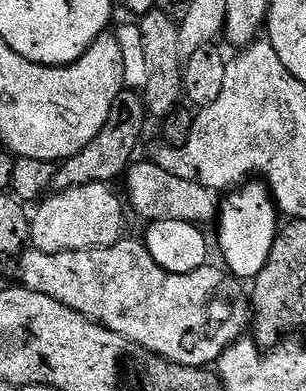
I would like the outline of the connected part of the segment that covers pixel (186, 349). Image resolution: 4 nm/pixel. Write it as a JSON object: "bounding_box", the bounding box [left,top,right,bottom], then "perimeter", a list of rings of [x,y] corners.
{"bounding_box":[17,240,251,368],"perimeter":[[[122,240],[113,246],[100,246],[94,250],[68,250],[67,252],[55,252],[48,254],[47,252],[39,252],[32,248],[26,249],[20,255],[21,263],[17,266],[17,274],[20,285],[26,286],[28,290],[35,292],[43,292],[43,296],[51,296],[51,300],[59,300],[63,304],[67,304],[67,308],[75,308],[75,312],[79,312],[83,316],[92,318],[94,322],[100,322],[111,332],[115,332],[119,336],[123,336],[126,343],[133,344],[138,342],[143,349],[149,350],[150,355],[166,358],[168,362],[174,362],[176,366],[196,366],[198,368],[209,368],[216,363],[217,359],[223,356],[226,347],[232,342],[236,342],[250,329],[251,326],[251,298],[248,293],[241,294],[242,283],[238,279],[232,277],[228,270],[220,265],[206,264],[201,266],[195,272],[187,272],[186,274],[167,274],[163,268],[159,268],[159,264],[155,264],[155,260],[151,260],[151,252],[147,252],[144,241],[128,242]]]}

